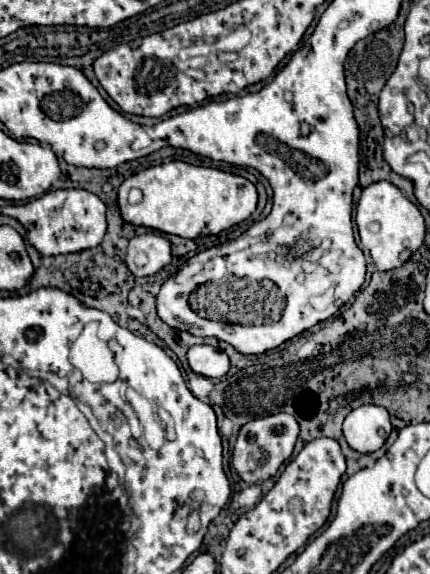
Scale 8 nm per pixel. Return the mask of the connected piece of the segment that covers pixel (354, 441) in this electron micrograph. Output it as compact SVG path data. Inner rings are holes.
M359 406L357 410L351 410L343 422L343 436L347 444L361 454L371 454L379 450L389 434L389 412L381 406Z

